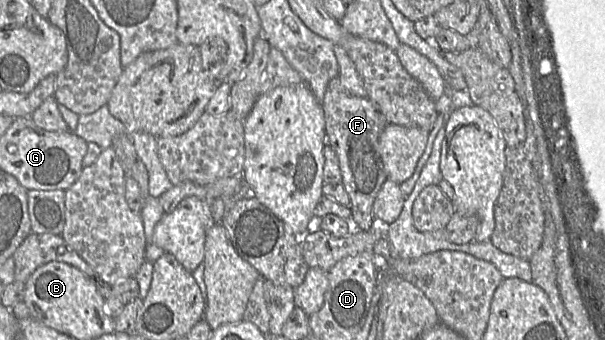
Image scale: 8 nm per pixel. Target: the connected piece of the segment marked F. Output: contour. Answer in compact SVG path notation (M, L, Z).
M338 76L328 82L321 107L325 121L325 144L331 146L338 158L341 183L350 200L351 217L361 230L367 231L374 220L373 202L387 179L378 144L379 135L388 124L387 120L367 96L351 95Z

